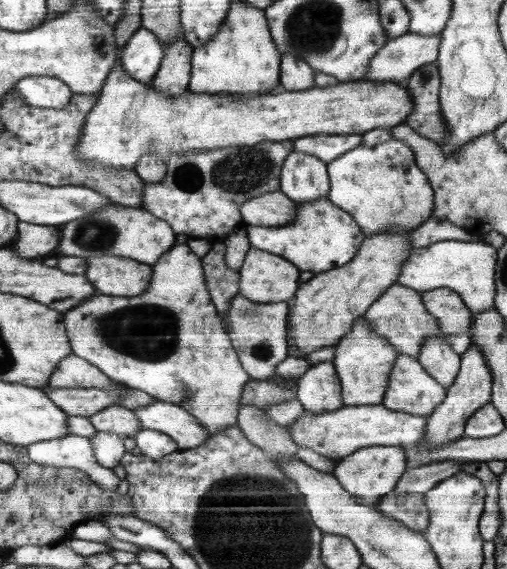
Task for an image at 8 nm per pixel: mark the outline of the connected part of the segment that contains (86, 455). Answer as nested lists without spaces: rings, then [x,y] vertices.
[[[71,435],[28,445],[32,462],[46,466],[74,467],[85,472],[92,482],[104,489],[116,489],[120,478],[113,469],[96,463],[91,440],[88,437]]]

